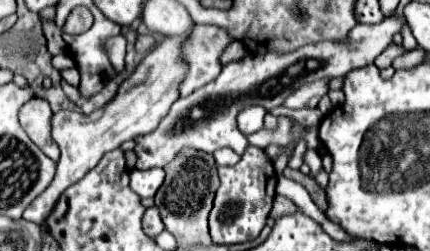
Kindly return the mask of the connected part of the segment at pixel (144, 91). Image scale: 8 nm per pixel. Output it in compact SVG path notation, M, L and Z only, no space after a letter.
M188 35L182 37L166 37L162 43L150 51L140 67L120 85L118 95L104 105L102 109L96 109L90 115L78 113L78 111L58 111L52 119L52 139L60 147L60 159L56 163L56 175L48 189L38 195L30 207L24 211L24 219L42 225L50 211L54 209L58 197L82 179L86 171L98 165L98 161L104 157L104 153L118 149L124 141L134 139L134 135L146 135L158 127L158 123L168 115L172 103L178 99L178 79L182 79L182 41Z

